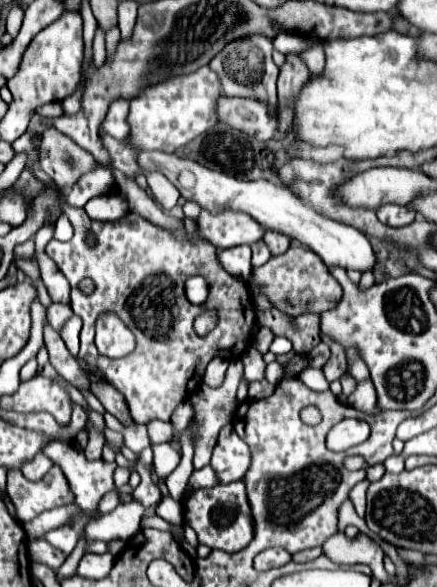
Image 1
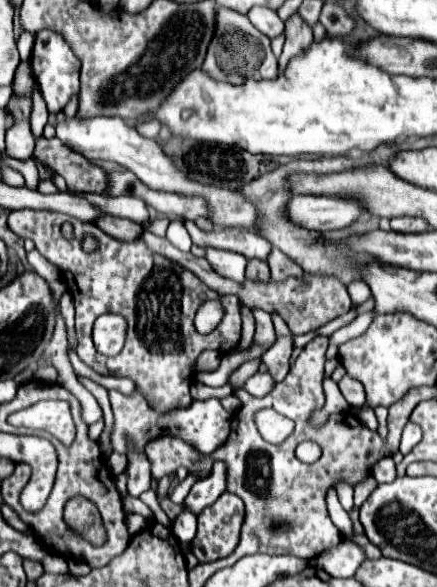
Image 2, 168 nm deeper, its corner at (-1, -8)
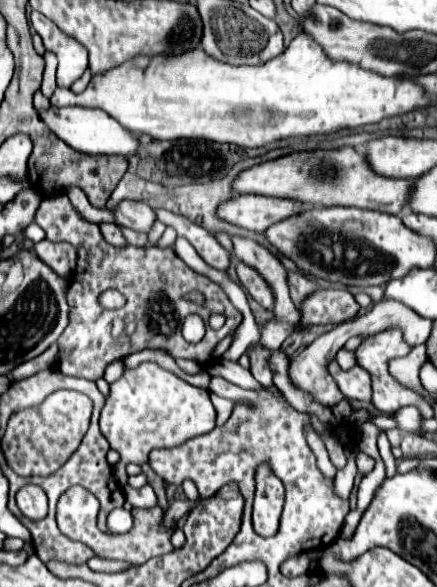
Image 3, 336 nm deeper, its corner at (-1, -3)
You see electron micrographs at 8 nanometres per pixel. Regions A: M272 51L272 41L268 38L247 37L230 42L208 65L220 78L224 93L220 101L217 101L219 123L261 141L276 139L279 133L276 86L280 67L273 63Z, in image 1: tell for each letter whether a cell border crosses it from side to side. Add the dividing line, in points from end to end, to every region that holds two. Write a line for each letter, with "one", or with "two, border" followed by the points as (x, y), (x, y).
A: two, border (224, 96), (243, 97), (260, 101), (265, 105), (270, 114), (276, 116)

